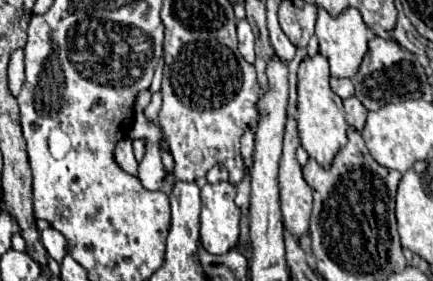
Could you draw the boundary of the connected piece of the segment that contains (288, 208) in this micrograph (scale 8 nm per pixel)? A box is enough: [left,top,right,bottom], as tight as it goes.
[279,117,311,239]

